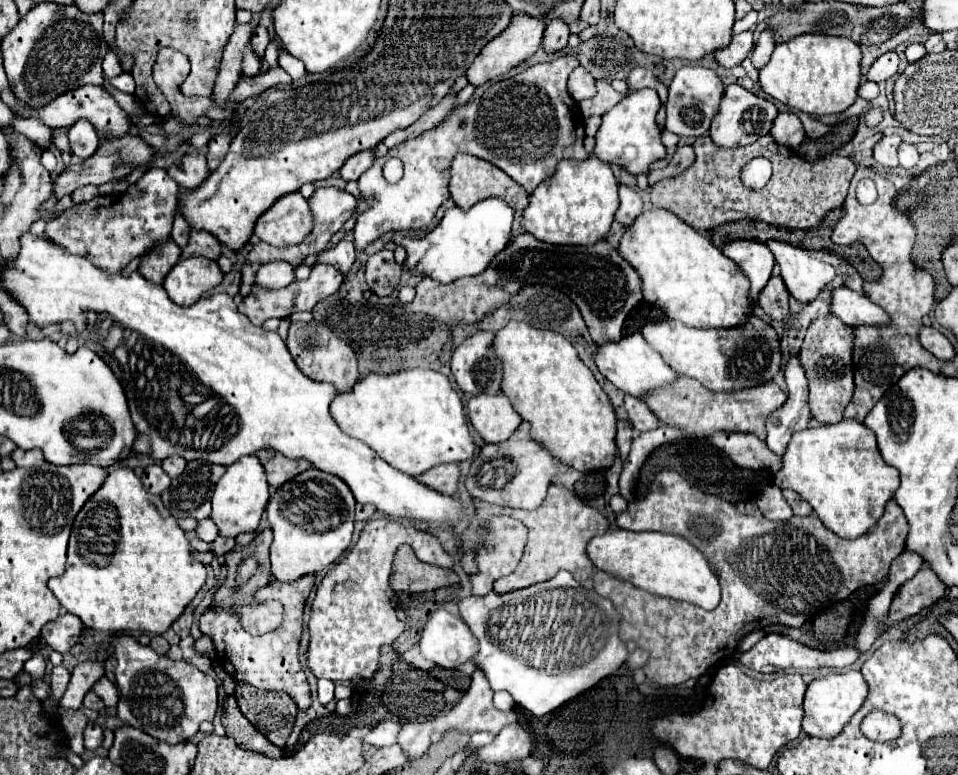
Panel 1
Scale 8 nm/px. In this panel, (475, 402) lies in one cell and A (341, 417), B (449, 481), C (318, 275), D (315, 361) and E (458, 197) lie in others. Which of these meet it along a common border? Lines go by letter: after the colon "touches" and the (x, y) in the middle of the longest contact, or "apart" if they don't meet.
A: touches (465, 411)
B: apart
C: apart
D: apart
E: apart

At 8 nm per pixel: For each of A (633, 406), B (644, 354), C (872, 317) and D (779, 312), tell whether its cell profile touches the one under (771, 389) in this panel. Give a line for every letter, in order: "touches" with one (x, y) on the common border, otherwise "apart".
A: touches (651, 410)
B: touches (660, 387)
C: apart
D: apart

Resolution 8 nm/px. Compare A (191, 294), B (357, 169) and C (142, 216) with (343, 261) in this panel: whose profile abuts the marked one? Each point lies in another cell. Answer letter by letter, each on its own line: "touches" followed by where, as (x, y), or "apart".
A: apart
B: apart
C: apart

